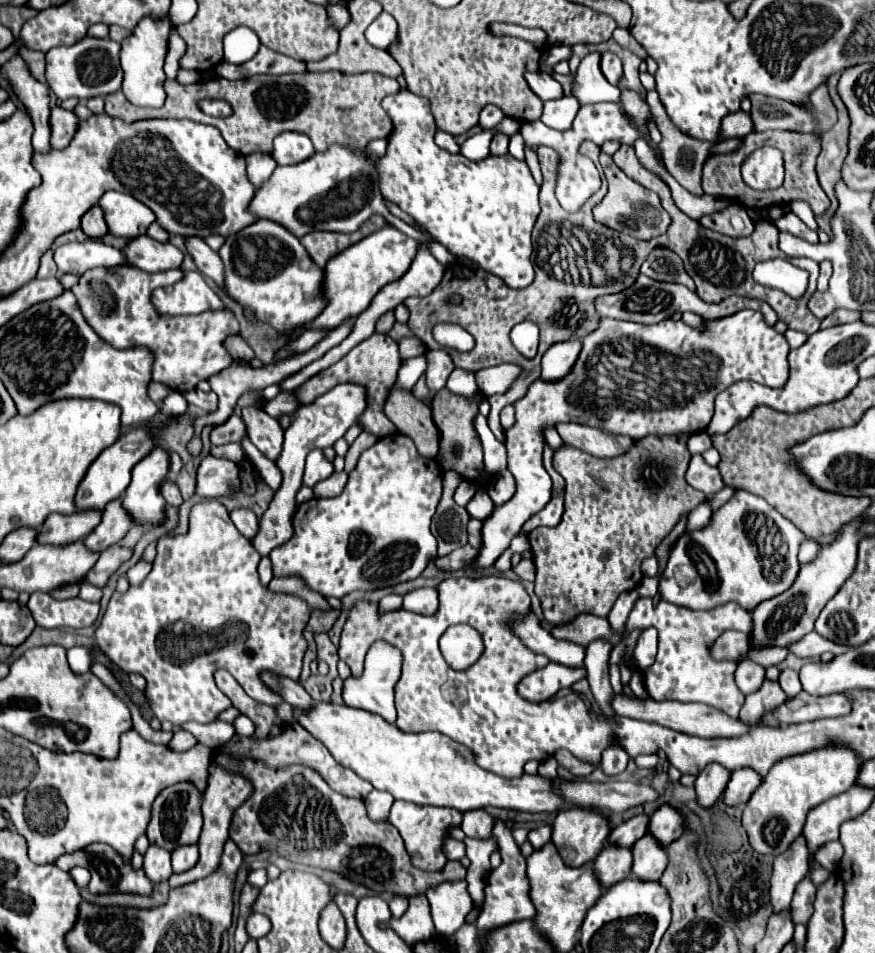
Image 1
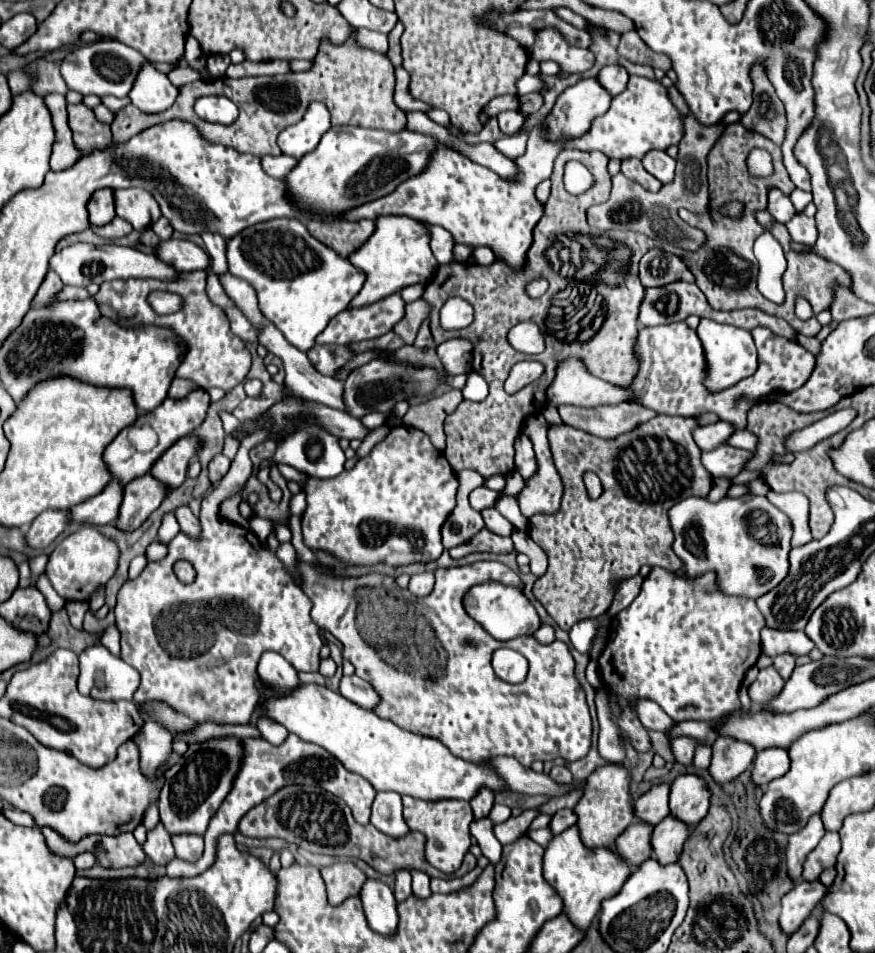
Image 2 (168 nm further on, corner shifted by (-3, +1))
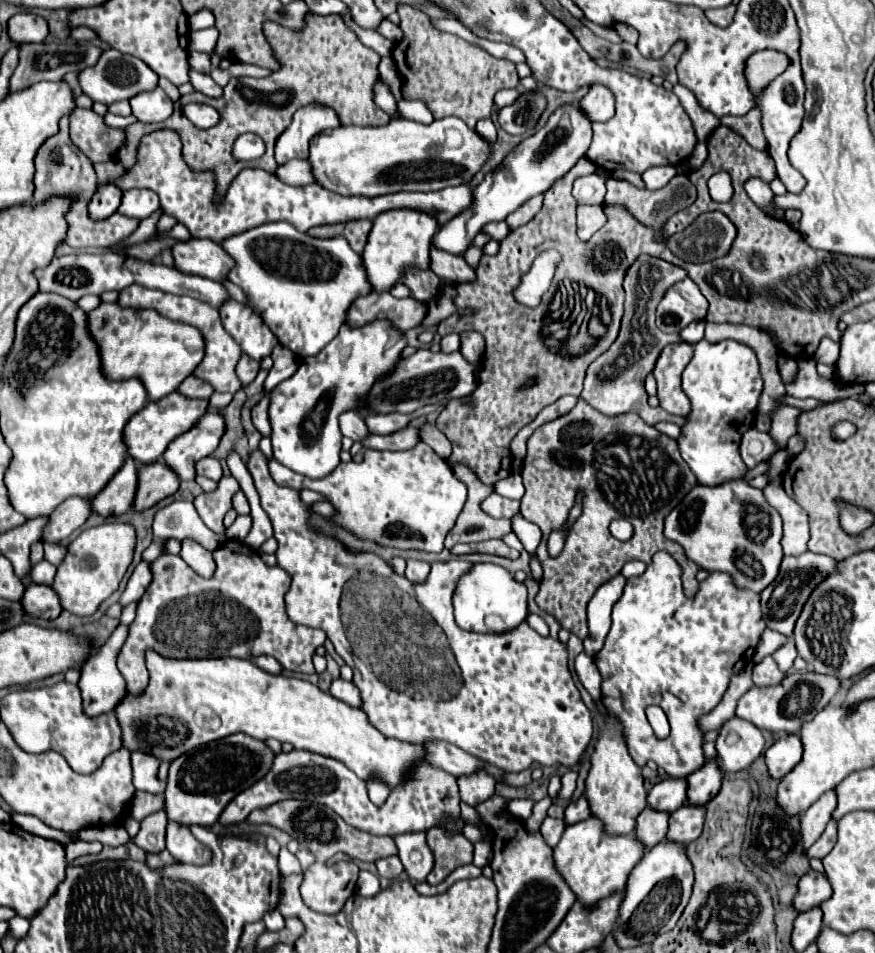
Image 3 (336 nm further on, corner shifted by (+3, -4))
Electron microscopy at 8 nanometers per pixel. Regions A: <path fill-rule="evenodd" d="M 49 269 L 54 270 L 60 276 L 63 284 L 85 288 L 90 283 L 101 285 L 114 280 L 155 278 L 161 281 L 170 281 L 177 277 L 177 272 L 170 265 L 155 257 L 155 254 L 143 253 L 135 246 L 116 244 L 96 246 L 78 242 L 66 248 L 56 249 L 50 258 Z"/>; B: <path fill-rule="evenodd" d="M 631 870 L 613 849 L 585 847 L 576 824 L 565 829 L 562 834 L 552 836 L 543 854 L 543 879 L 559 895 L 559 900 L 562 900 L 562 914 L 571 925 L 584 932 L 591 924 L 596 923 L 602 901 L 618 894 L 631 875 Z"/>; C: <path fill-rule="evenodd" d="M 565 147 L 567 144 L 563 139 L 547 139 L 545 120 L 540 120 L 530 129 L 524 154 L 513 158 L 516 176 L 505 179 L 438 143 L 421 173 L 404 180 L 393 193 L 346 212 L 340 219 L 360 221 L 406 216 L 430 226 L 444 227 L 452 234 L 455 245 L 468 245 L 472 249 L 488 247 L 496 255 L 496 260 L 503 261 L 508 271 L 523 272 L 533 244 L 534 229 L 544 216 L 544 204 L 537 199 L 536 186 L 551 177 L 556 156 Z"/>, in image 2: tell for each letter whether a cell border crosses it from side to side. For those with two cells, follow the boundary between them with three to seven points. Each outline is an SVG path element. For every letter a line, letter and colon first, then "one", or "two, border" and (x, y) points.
A: one
B: one
C: one

